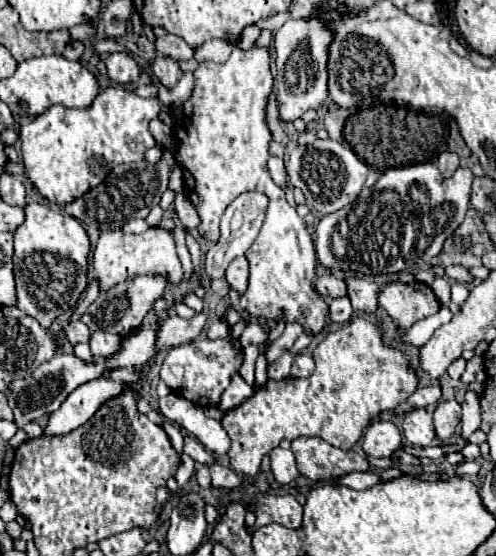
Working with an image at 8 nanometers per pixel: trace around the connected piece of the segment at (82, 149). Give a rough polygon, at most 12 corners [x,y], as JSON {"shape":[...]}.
{"shape":[[122,86],[20,128],[38,194],[70,204],[156,146],[158,96]]}

